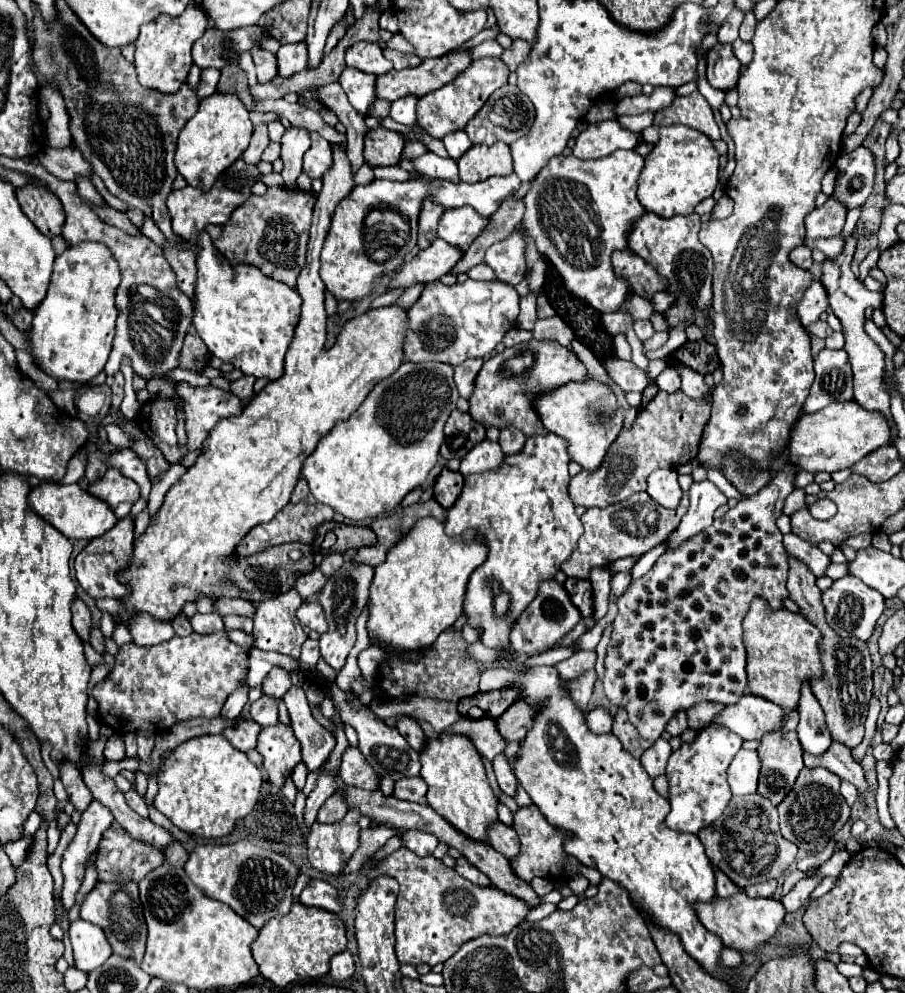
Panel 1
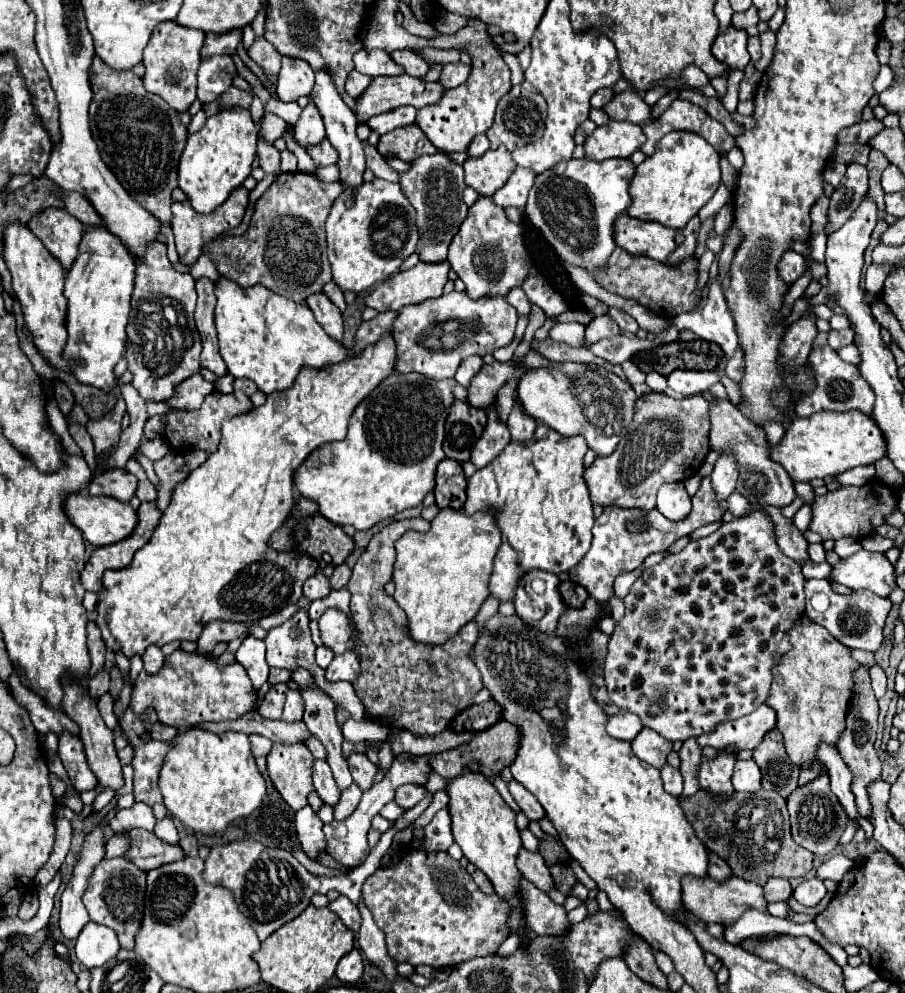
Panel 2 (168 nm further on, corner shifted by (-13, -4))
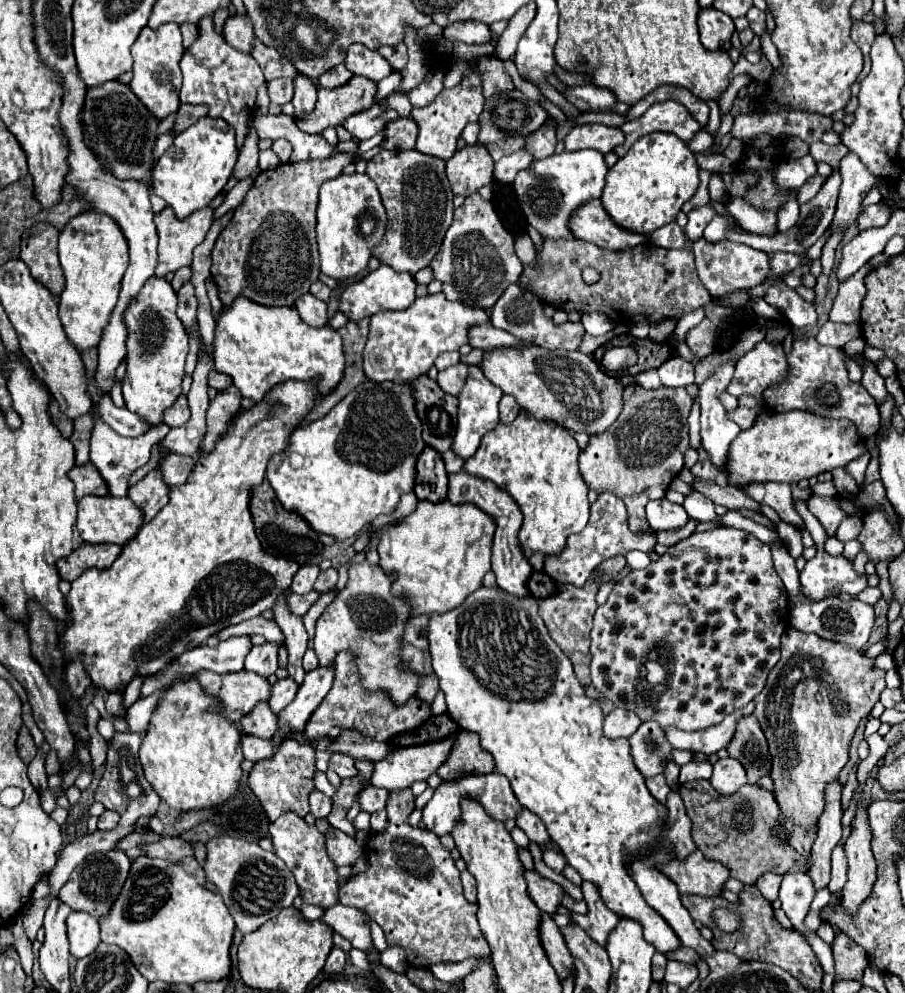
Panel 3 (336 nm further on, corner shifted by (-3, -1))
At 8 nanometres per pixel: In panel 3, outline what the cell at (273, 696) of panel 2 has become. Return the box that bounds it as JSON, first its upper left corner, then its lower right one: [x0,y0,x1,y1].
[242,702,278,738]

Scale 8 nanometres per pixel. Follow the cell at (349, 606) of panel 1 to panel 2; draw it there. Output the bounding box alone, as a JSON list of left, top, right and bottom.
[326,649,360,683]

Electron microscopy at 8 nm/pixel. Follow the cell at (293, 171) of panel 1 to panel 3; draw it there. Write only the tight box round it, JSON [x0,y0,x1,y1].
[292,76,316,118]

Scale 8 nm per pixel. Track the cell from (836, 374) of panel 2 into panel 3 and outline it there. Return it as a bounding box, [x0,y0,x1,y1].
[766,338,880,440]

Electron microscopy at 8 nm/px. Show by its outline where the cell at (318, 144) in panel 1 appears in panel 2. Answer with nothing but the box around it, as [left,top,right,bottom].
[306,139,338,167]

